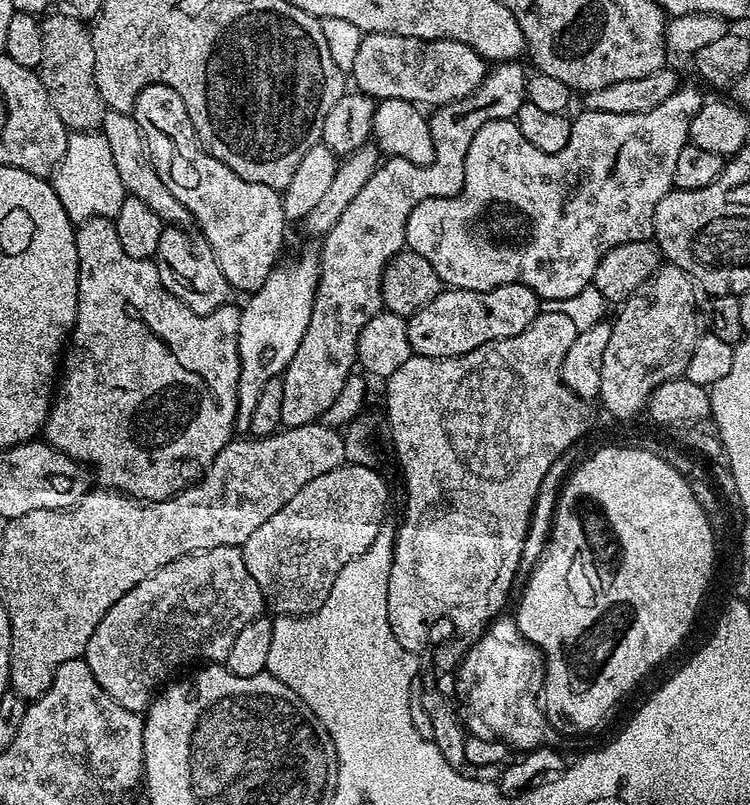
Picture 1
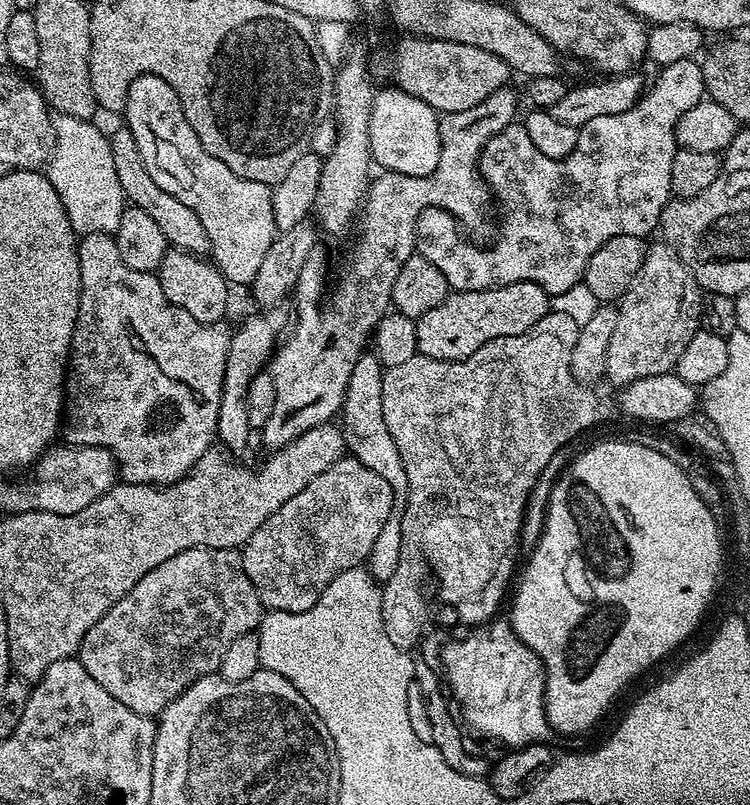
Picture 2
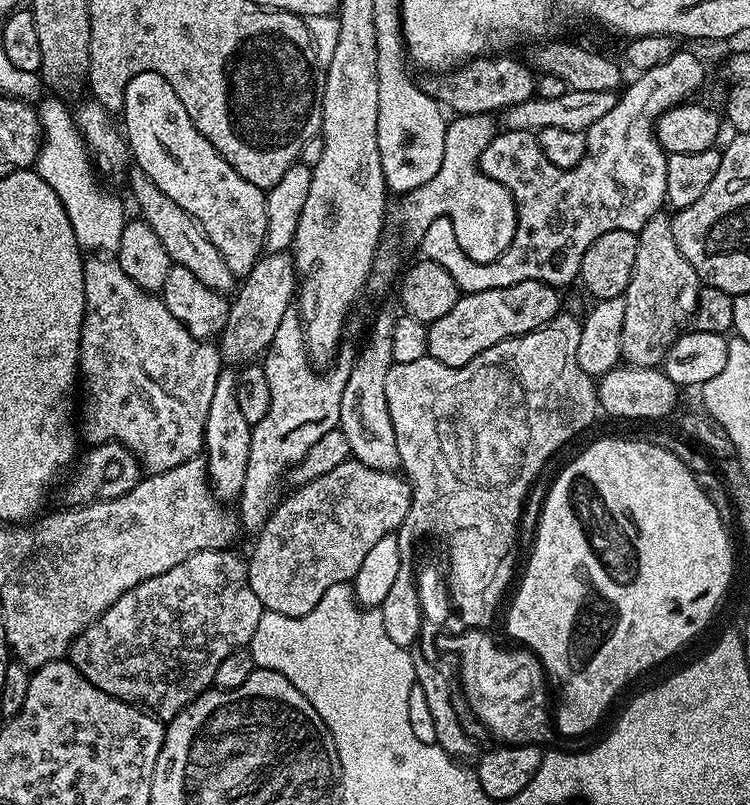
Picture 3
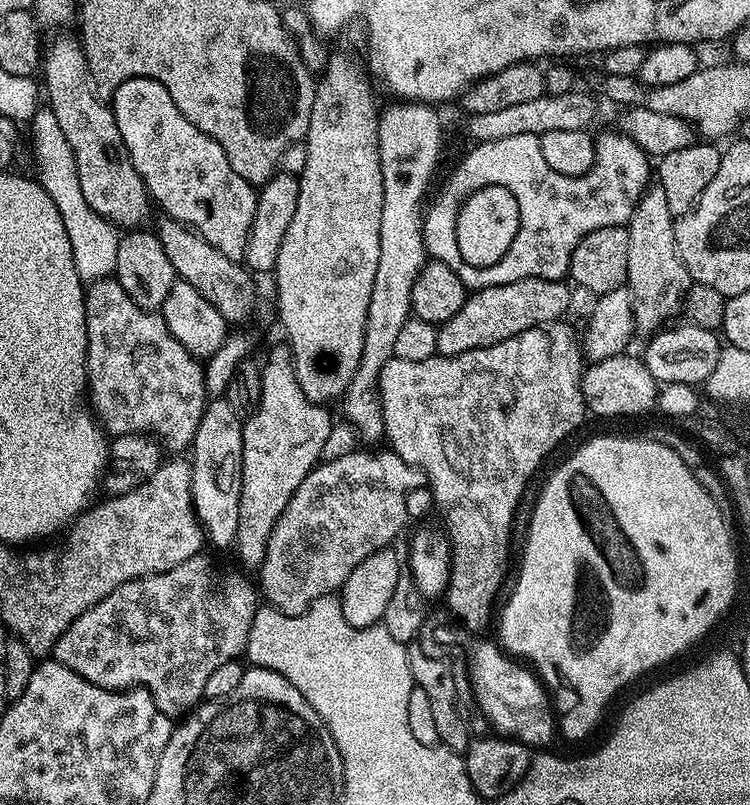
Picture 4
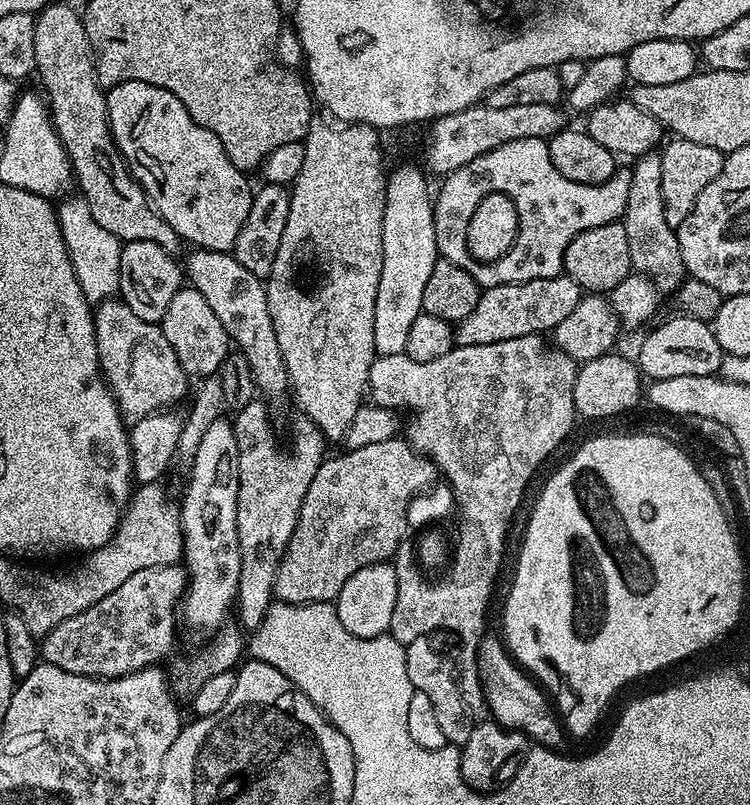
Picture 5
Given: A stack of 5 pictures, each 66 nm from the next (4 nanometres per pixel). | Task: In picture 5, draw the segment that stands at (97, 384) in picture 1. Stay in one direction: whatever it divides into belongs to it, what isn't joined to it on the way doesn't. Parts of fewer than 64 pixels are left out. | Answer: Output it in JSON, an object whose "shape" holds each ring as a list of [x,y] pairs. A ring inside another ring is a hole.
{"shape":[[[113,298],[95,305],[96,345],[100,355],[100,375],[108,383],[125,421],[135,422],[151,412],[171,409],[184,395],[187,397],[189,376],[178,362],[178,354],[166,342],[160,324],[142,322],[123,300]]]}

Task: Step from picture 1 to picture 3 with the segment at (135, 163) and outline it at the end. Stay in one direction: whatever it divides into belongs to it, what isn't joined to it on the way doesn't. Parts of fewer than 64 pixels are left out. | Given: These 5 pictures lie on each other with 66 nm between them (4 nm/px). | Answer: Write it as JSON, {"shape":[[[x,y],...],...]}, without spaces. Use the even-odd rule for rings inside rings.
{"shape":[[[133,167],[127,173],[127,180],[132,187],[132,196],[140,207],[139,219],[148,224],[150,230],[154,230],[154,234],[158,234],[162,246],[166,246],[166,254],[172,259],[172,263],[186,266],[186,270],[190,270],[194,278],[198,278],[198,282],[206,282],[206,286],[210,286],[214,291],[231,293],[237,287],[238,278],[230,270],[230,266],[226,266],[226,258],[222,258],[218,246],[210,242],[210,238],[201,230],[198,221],[190,214],[186,214],[186,210],[182,210],[182,206],[178,206],[174,198],[166,198],[166,194],[162,194],[162,190],[154,186],[154,182],[141,168]]]}

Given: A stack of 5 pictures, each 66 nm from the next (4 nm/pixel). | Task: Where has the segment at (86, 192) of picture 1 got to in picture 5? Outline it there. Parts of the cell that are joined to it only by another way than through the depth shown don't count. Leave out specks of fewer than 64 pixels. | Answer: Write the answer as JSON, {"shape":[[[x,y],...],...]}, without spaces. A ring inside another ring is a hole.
{"shape":[[[72,194],[67,198],[61,199],[58,204],[58,219],[64,245],[68,248],[68,257],[74,266],[74,274],[82,286],[82,294],[87,298],[89,305],[101,304],[104,300],[113,299],[120,291],[120,249],[122,242],[110,230],[98,226],[94,222],[94,214],[90,214],[90,206],[79,195]]]}

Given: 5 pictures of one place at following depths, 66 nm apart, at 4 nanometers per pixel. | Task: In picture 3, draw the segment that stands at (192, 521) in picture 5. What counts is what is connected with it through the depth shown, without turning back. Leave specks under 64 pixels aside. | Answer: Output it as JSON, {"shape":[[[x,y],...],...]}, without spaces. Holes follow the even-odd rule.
{"shape":[[[221,371],[218,382],[214,386],[214,398],[210,398],[210,414],[206,414],[202,449],[208,465],[210,487],[217,497],[239,497],[246,478],[246,462],[250,458],[251,437],[252,425],[246,422],[246,418],[242,418],[242,410],[238,410],[236,377],[231,371]]]}

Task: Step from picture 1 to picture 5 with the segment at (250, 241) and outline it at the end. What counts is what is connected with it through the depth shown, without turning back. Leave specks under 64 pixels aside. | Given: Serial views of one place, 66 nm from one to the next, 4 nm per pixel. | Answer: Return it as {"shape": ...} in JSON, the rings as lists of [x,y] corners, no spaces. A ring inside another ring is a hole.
{"shape":[[[131,80],[107,89],[106,99],[108,125],[114,142],[124,155],[132,177],[140,181],[156,212],[179,234],[181,241],[188,243],[189,240],[196,248],[232,252],[242,230],[242,222],[246,222],[246,214],[250,214],[254,192],[251,187],[248,189],[249,177],[236,169],[226,150],[222,150],[222,142],[218,142],[206,126],[198,126],[198,122],[190,118],[186,106],[182,106],[170,90]]]}

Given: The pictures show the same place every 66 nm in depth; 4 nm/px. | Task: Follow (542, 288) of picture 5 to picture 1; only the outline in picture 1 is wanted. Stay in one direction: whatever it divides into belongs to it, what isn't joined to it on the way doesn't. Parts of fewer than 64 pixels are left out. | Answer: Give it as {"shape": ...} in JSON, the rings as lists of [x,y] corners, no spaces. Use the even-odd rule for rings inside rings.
{"shape":[[[503,284],[485,292],[448,288],[440,291],[434,302],[426,302],[426,306],[407,317],[410,346],[418,356],[439,360],[461,356],[470,350],[478,350],[478,346],[486,342],[522,334],[541,311],[540,297],[521,284]]]}

